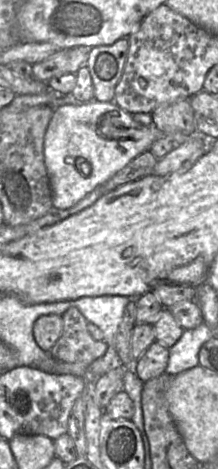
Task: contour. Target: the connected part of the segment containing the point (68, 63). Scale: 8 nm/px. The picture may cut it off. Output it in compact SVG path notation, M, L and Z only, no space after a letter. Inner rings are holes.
M77 46L62 49L48 59L32 65L32 77L39 81L49 81L51 78L64 74L76 74L86 65L91 48Z

